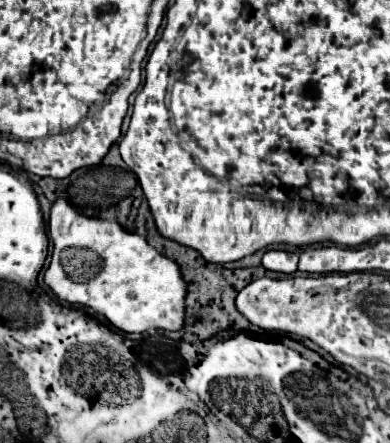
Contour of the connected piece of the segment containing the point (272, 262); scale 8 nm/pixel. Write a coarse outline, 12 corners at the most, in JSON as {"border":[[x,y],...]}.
{"border":[[271,249],[263,255],[265,269],[297,271],[297,253]]}

